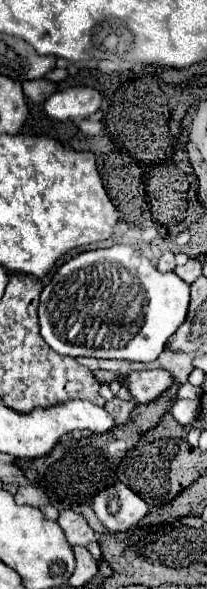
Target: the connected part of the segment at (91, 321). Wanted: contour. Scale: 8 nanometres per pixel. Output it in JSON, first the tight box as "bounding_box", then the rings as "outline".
{"bounding_box":[40,246,190,362],"outline":[[[132,246],[86,250],[64,262],[40,294],[40,334],[46,344],[64,356],[152,362],[164,350],[166,340],[184,322],[190,302],[190,286],[174,272],[160,272]]]}

